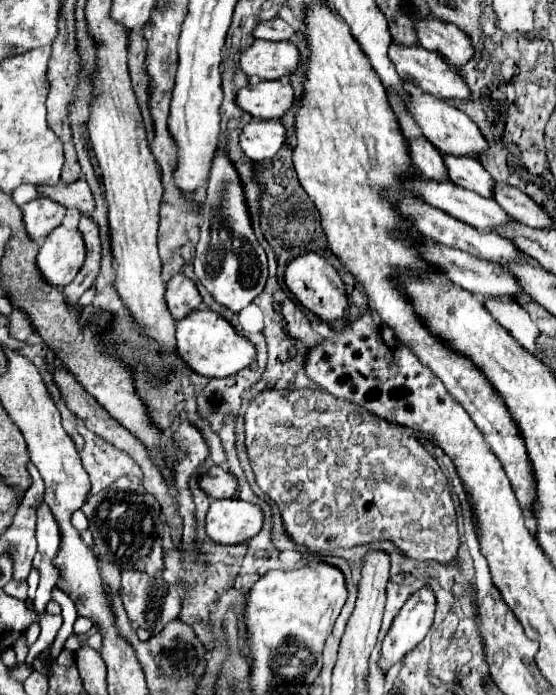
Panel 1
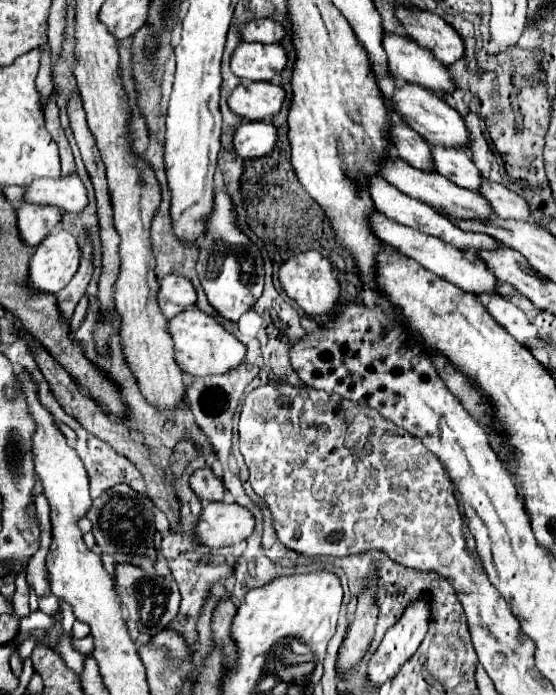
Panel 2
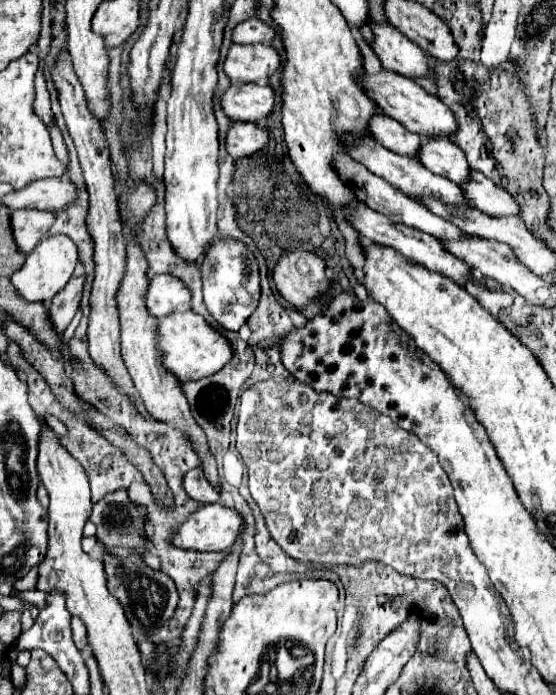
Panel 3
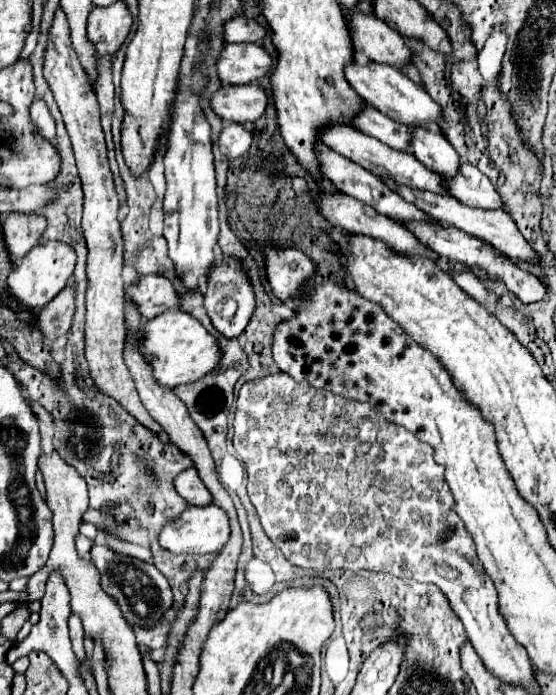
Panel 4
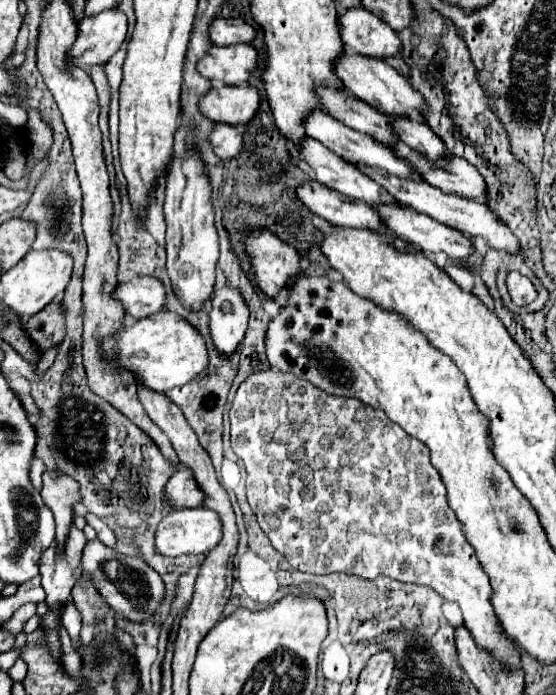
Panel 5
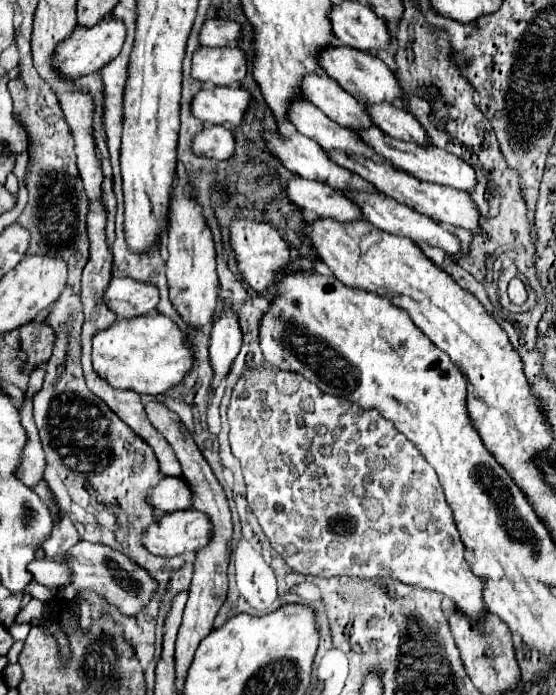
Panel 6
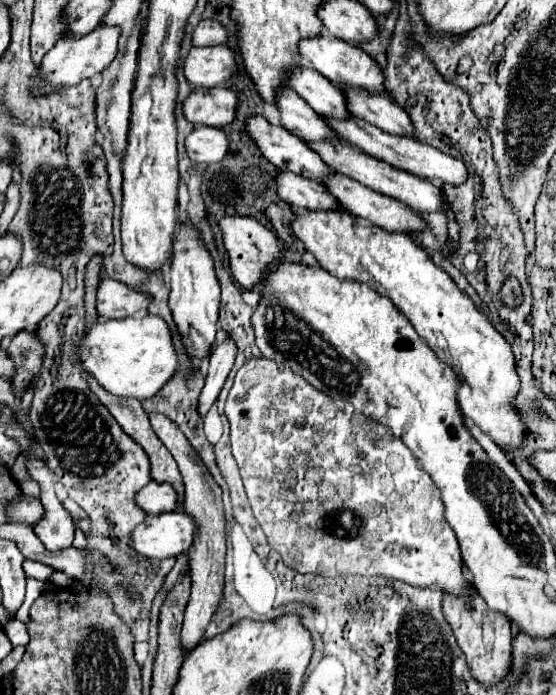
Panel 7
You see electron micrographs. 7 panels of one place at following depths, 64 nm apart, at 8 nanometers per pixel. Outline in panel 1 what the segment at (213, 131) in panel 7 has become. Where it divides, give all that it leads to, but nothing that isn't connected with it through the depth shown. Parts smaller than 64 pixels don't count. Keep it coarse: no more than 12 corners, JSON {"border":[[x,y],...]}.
{"border":[[254,118],[240,136],[250,160],[272,160],[286,142],[280,120]]}

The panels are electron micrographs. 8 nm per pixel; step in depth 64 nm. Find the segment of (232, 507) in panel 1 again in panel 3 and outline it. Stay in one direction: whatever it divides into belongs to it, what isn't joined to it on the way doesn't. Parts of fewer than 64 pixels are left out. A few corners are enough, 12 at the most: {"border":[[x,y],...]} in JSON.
{"border":[[202,504],[172,536],[174,546],[228,550],[244,516]]}

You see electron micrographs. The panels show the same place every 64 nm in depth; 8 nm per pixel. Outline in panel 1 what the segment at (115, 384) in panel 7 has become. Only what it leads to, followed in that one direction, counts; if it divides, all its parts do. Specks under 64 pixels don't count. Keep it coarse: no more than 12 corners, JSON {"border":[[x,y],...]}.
{"border":[[210,308],[176,322],[176,346],[198,374],[248,368],[256,346]]}

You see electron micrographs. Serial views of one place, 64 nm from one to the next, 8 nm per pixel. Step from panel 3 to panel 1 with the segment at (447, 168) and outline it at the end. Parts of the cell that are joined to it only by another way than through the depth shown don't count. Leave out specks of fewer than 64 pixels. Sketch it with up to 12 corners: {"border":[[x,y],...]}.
{"border":[[476,158],[448,160],[456,186],[494,198],[494,178]]}

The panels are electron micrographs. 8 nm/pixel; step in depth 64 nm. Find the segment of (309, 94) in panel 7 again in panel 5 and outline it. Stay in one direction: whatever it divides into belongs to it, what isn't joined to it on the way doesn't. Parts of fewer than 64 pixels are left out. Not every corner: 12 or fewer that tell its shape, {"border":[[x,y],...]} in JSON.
{"border":[[316,92],[330,116],[382,144],[400,140],[392,120],[346,92]]}

